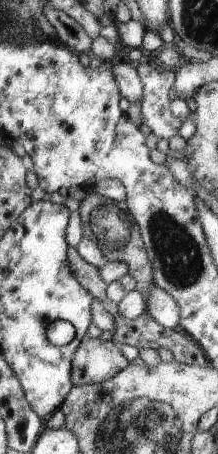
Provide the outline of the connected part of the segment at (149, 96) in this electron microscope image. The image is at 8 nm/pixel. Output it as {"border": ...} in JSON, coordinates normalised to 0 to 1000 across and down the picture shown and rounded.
{"border":[[[674,139],[628,141],[624,154],[661,187],[647,225],[656,273],[720,302],[771,308],[821,293],[821,280],[839,271],[784,244],[775,205],[803,183],[803,163],[794,156],[739,161]]]}

